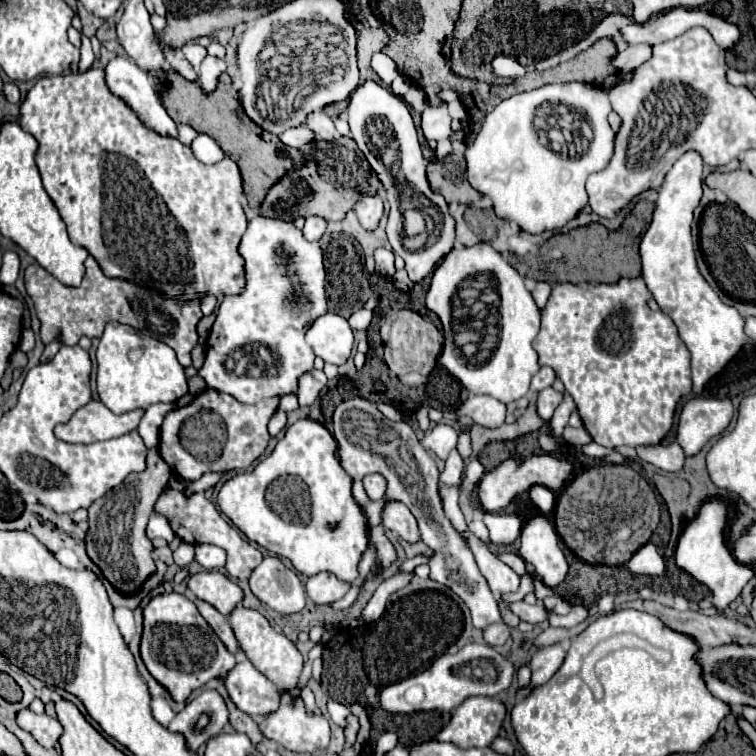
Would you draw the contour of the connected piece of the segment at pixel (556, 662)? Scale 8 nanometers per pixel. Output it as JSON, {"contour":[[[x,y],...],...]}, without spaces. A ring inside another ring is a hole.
{"contour":[[[551,644],[535,650],[531,658],[531,682],[517,690],[517,696],[529,696],[537,686],[543,686],[563,664],[565,650],[561,644]]]}

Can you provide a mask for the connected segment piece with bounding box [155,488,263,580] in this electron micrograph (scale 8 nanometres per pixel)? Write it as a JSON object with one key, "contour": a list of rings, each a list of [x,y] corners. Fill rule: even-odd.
{"contour":[[[169,488],[157,500],[155,512],[161,512],[161,514],[167,516],[173,532],[177,532],[181,536],[181,540],[185,540],[189,544],[207,542],[207,544],[221,546],[227,552],[227,564],[225,564],[225,568],[227,568],[229,576],[233,576],[237,580],[247,580],[253,574],[253,570],[263,560],[263,554],[249,540],[245,540],[239,534],[239,530],[233,528],[203,494],[193,494],[191,498],[185,498],[185,494],[181,490],[171,490]]]}

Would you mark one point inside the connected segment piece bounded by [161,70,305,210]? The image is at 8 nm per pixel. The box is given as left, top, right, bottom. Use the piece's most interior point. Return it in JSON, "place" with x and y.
{"place":[263,159]}

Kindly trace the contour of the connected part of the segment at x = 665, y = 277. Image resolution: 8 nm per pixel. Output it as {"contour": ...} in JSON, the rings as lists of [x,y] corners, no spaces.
{"contour":[[[695,152],[683,154],[673,164],[663,186],[659,188],[653,222],[639,246],[643,280],[659,308],[677,324],[679,336],[691,352],[693,394],[701,394],[707,382],[717,376],[747,344],[743,316],[733,306],[723,304],[697,270],[691,225],[693,212],[701,200],[701,174],[703,160]]]}

